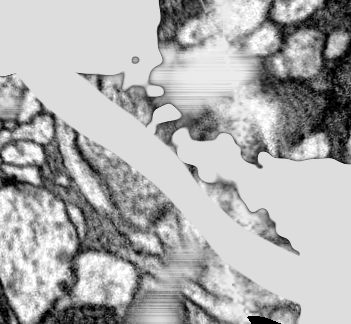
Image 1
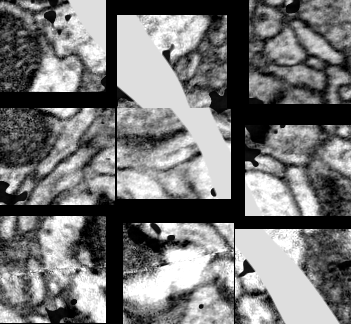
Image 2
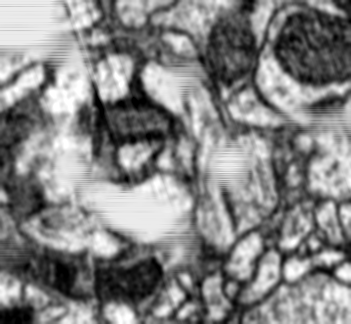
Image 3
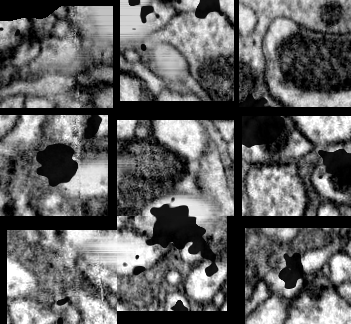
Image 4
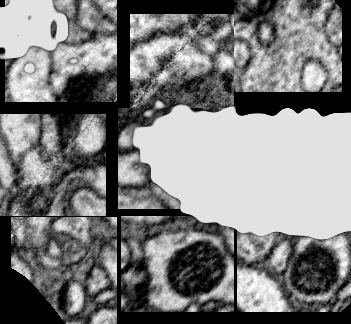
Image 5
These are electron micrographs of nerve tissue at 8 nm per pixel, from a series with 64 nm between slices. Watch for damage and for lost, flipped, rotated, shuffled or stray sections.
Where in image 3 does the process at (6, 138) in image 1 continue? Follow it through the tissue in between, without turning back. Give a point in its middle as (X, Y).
(241, 264)

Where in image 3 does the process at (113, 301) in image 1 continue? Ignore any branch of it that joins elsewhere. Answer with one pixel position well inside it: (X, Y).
(309, 63)

